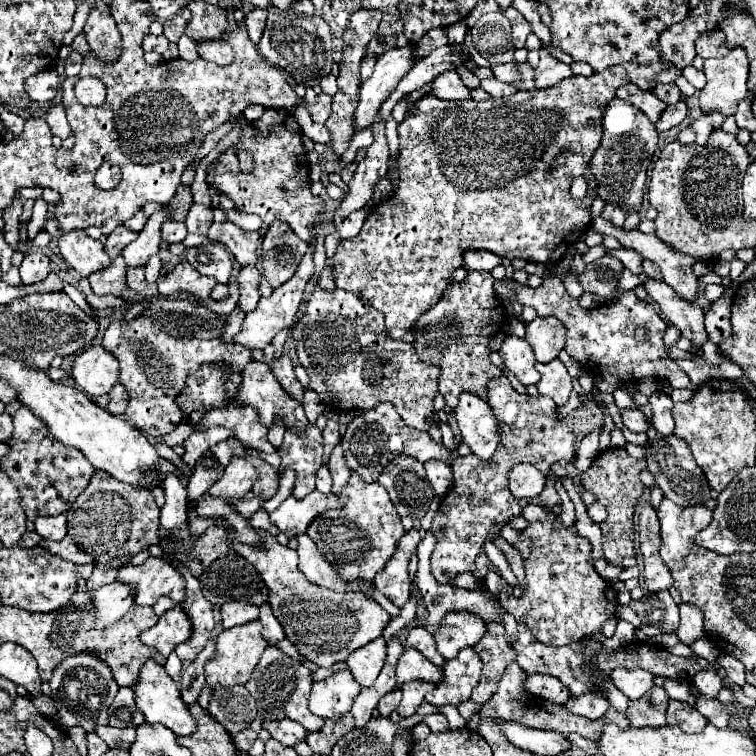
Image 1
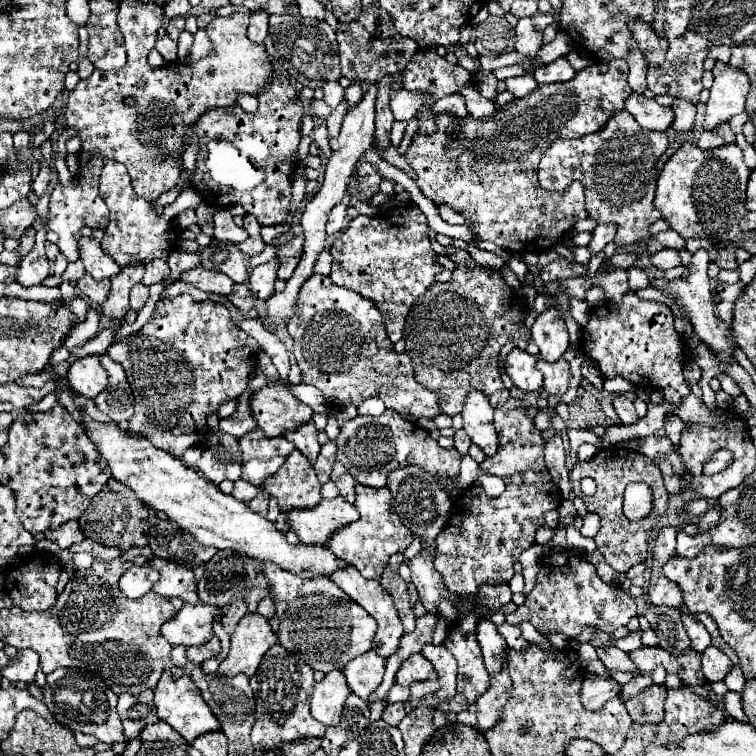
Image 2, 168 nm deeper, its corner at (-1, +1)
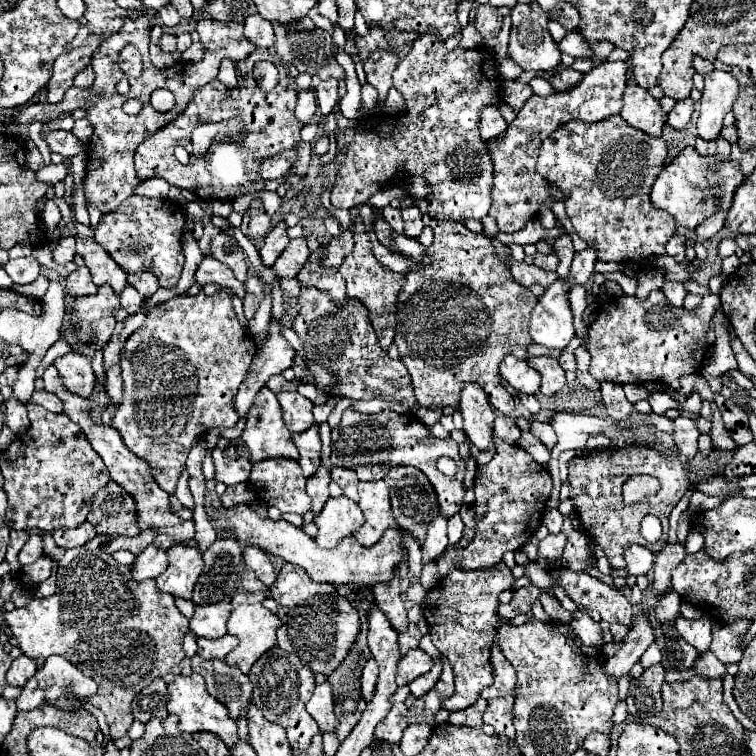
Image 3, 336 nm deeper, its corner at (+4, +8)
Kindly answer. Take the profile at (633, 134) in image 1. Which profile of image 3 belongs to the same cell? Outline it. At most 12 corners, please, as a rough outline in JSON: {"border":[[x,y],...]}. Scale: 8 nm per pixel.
{"border":[[571,121],[537,173],[597,257],[651,265],[675,235],[651,187],[667,145]]}

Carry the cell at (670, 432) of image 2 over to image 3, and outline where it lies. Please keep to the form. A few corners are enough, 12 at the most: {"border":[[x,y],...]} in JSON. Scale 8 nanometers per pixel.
{"border":[[679,415],[671,419],[671,437],[681,455],[697,453],[695,421]]}

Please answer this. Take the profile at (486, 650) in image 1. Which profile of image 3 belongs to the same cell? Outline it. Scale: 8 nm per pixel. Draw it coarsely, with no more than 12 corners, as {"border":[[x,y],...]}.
{"border":[[513,697],[487,701],[483,723],[515,737]]}

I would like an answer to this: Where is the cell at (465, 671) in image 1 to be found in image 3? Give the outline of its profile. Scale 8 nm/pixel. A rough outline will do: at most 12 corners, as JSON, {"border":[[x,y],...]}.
{"border":[[505,563],[451,569],[425,597],[461,711],[493,683],[489,647]]}

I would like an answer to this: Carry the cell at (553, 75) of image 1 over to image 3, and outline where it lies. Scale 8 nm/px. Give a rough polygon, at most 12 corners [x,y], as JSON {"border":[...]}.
{"border":[[573,67],[553,71],[547,79],[555,91],[577,85],[581,73]]}

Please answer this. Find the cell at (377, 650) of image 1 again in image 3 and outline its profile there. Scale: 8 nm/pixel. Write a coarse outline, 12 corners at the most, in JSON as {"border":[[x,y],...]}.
{"border":[[369,657],[361,671],[361,693],[373,697],[377,663]]}

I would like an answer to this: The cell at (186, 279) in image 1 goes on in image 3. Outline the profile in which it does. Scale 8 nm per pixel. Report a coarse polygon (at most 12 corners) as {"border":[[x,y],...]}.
{"border":[[205,257],[195,271],[199,285],[217,283],[243,299],[243,283],[227,265]]}

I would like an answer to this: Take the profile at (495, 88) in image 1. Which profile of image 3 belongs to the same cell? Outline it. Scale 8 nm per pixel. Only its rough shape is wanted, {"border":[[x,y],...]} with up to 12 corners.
{"border":[[533,77],[529,81],[537,95],[547,97],[555,93],[547,79]]}

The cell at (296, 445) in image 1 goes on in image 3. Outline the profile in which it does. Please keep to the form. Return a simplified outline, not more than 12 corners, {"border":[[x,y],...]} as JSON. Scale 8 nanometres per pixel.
{"border":[[295,459],[259,461],[255,493],[281,513],[305,515],[311,501]]}

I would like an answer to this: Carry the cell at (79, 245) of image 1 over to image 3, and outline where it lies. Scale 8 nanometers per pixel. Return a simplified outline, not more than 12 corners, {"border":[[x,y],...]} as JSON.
{"border":[[70,216],[75,225],[77,253],[85,259],[95,285],[109,283],[117,293],[127,273],[97,245],[93,227]]}

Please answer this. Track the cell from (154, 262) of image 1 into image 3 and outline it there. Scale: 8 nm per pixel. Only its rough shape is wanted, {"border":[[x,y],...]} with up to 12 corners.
{"border":[[149,271],[133,273],[127,281],[151,297],[159,289],[157,277]]}

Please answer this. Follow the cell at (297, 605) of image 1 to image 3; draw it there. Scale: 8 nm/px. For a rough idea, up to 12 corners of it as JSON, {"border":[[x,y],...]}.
{"border":[[283,565],[277,645],[331,675],[361,631],[335,585]]}

